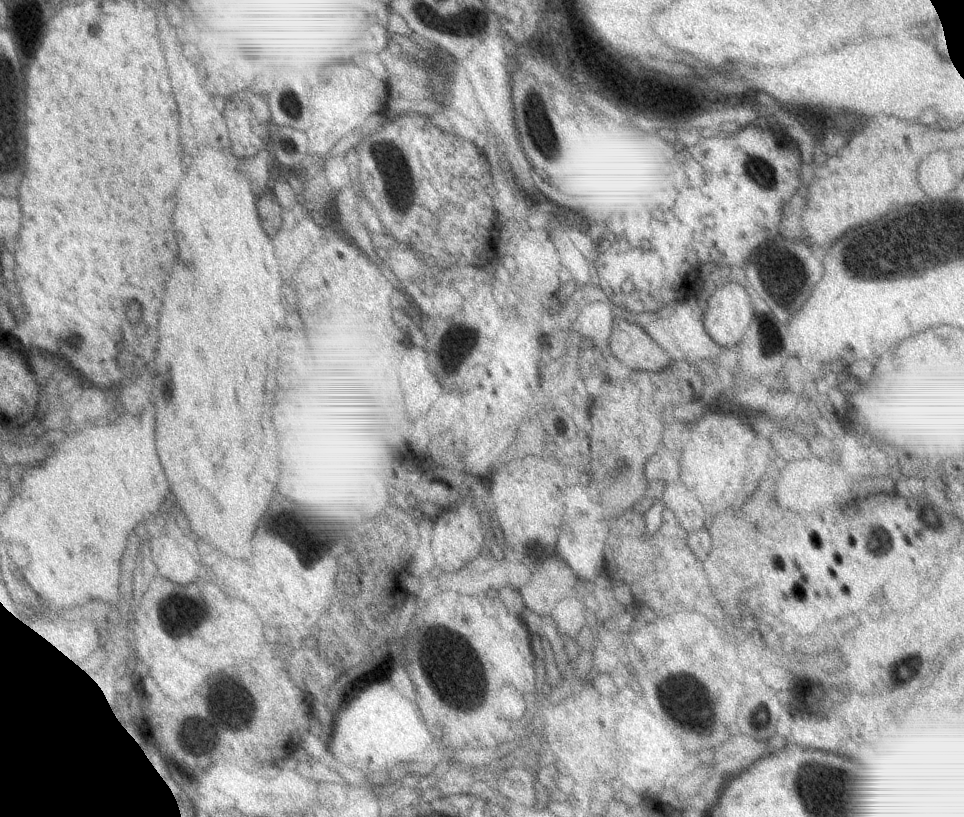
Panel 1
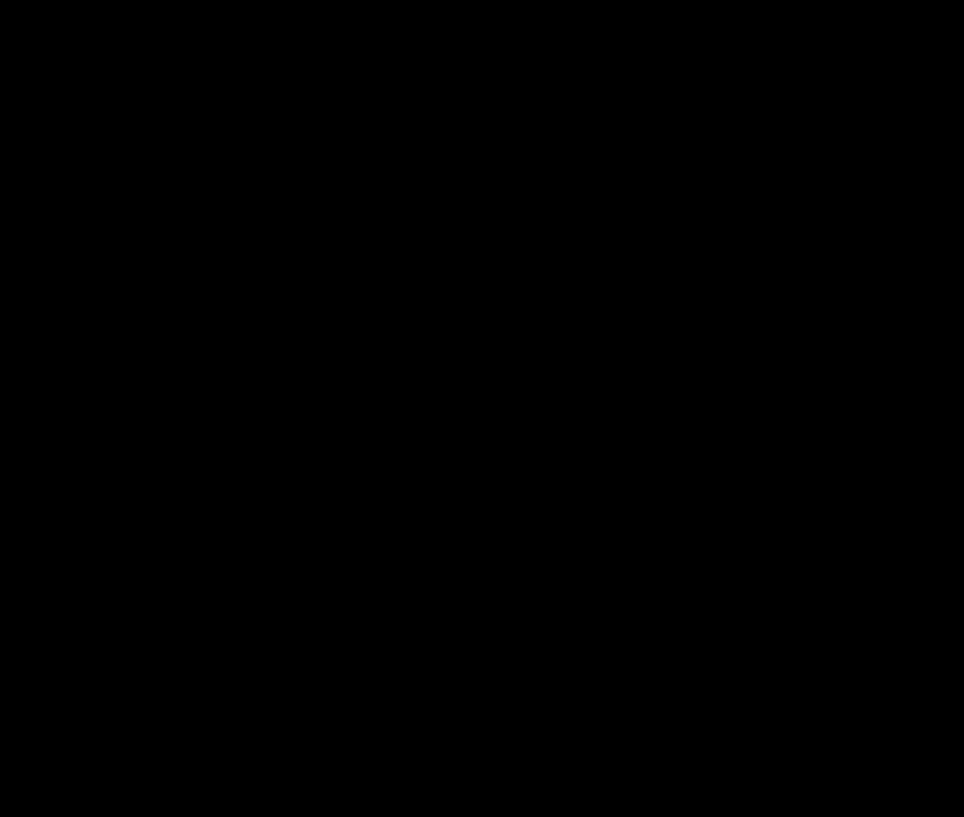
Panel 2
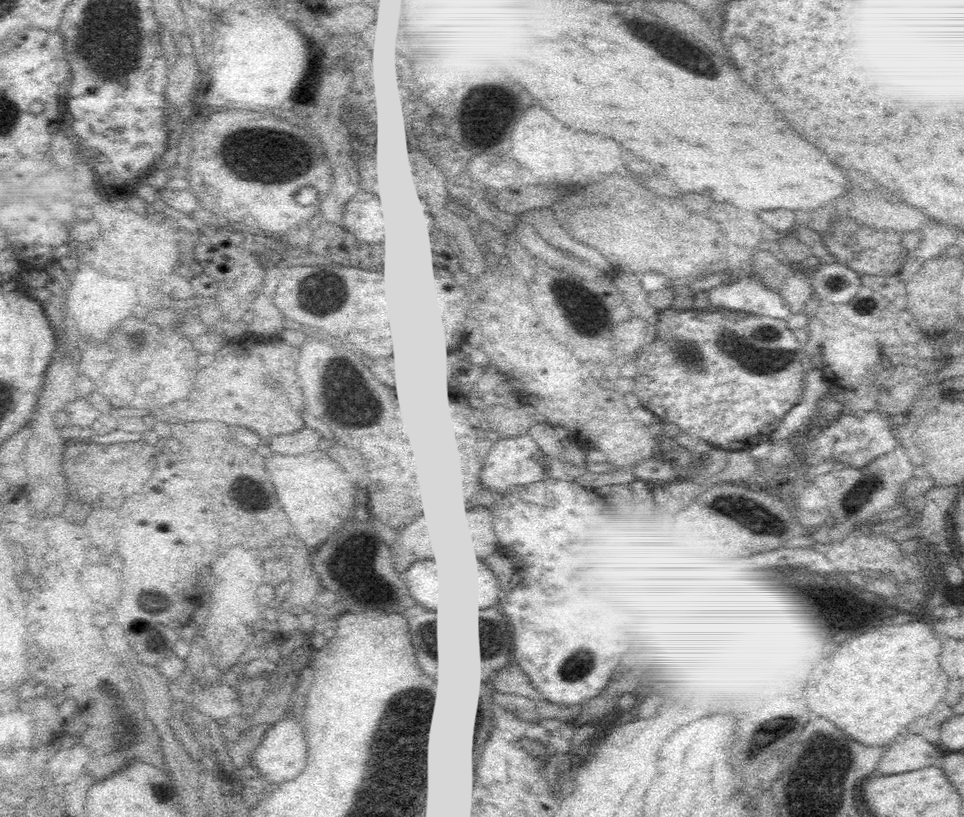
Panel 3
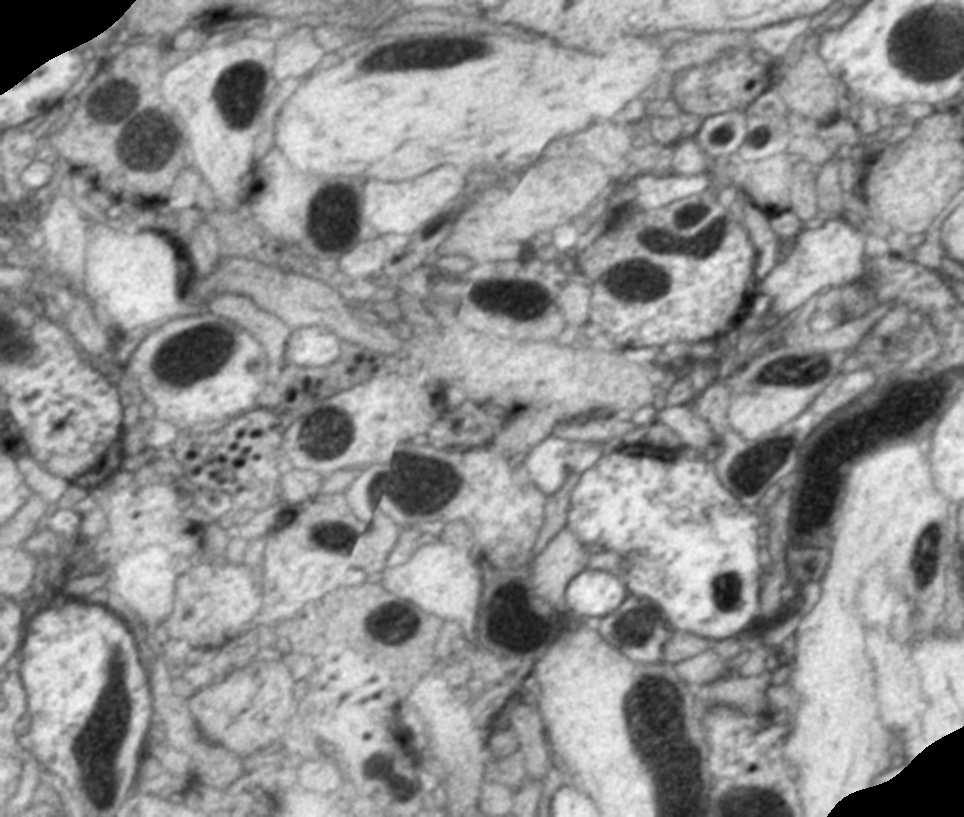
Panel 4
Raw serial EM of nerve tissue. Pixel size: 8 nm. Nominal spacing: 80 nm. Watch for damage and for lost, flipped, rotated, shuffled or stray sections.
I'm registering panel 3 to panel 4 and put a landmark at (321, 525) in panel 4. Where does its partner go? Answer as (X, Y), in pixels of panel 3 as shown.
(267, 366)

